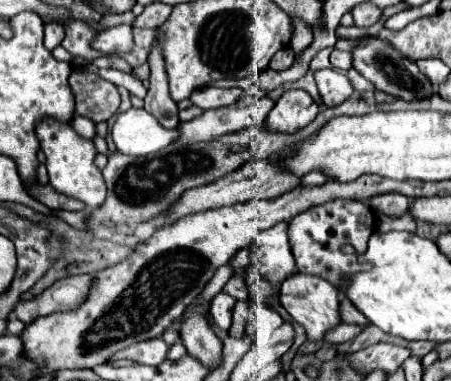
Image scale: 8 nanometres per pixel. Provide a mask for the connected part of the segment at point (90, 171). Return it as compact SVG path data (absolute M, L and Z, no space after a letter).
M43 118L35 126L35 134L47 158L45 166L49 172L49 184L57 192L85 202L87 208L97 208L99 204L103 204L107 188L101 170L95 166L95 156L97 156L95 144L91 140L85 140L83 136L77 136L77 132L73 132L73 126L69 122L61 122L57 118Z

